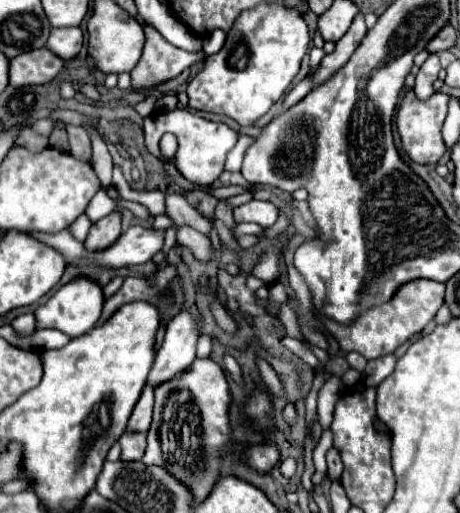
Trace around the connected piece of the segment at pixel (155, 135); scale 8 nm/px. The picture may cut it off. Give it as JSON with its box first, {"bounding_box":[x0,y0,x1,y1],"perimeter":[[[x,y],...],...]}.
{"bounding_box":[144,108,238,186],"perimeter":[[[174,108],[174,110],[154,110],[150,116],[144,118],[144,134],[146,134],[146,148],[150,150],[150,154],[160,158],[160,150],[158,150],[158,142],[160,138],[170,132],[178,138],[178,152],[174,156],[174,162],[178,166],[178,170],[196,184],[202,186],[210,186],[222,172],[224,172],[224,162],[228,152],[236,146],[238,134],[222,124],[222,122],[210,122],[206,118],[200,118],[192,112],[188,112],[186,108]]]}

